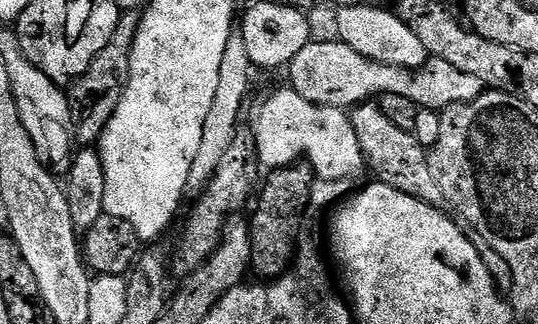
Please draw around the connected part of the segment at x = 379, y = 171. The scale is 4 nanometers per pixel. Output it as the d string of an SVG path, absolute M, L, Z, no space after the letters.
M362 104L352 111L355 136L359 136L359 148L365 157L366 167L376 181L387 184L407 196L415 196L415 200L426 202L438 208L446 205L439 183L435 181L435 172L429 167L429 155L426 147L421 147L416 133L408 134L403 128L395 128L387 116L383 116L380 105Z

